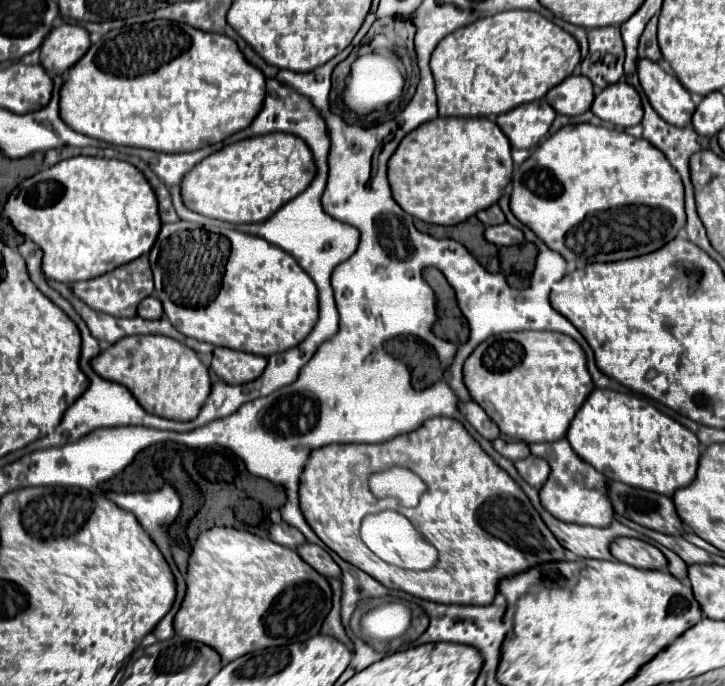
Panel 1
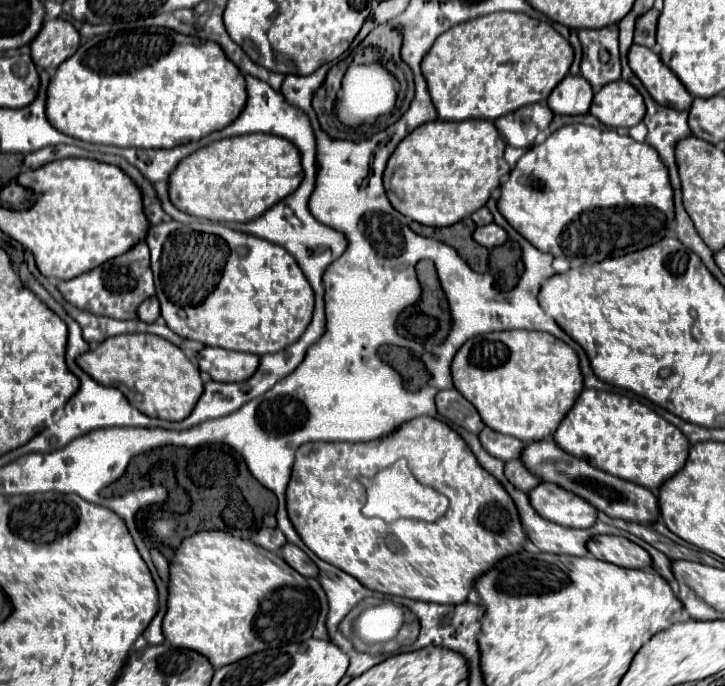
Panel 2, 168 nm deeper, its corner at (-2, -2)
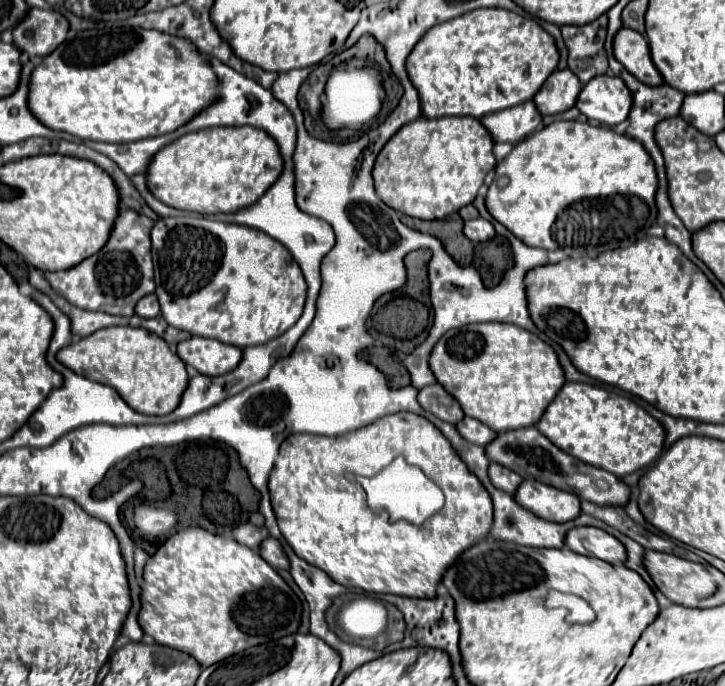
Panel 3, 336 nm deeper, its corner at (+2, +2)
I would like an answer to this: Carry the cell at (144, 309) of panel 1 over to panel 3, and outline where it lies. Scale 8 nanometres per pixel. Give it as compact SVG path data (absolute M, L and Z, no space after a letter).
M156 294L144 296L144 298L136 304L136 314L142 316L142 318L156 318L156 316L160 314L160 306L158 306Z

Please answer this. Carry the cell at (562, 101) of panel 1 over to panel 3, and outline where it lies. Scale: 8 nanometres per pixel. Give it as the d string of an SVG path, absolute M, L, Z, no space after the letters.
M566 68L566 70L554 70L532 100L536 102L536 108L540 110L542 116L552 116L570 110L576 104L578 94L580 94L580 82Z

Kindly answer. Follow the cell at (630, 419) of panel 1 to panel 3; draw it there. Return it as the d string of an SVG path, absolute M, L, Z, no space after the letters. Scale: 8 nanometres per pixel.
M566 382L536 422L536 428L566 454L604 468L618 478L650 466L664 444L664 428L648 412L624 396L584 382Z

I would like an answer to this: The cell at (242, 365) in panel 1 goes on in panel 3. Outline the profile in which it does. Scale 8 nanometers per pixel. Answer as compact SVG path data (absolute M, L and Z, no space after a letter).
M192 336L180 342L176 352L184 364L206 376L226 374L234 370L242 360L242 348L228 346L220 340L210 340L202 336Z

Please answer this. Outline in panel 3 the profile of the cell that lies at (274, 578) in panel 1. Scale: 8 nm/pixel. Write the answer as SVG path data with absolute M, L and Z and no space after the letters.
M186 528L172 534L156 550L156 554L148 558L142 578L138 612L142 632L152 636L156 644L190 654L202 668L208 668L250 646L294 634L300 626L300 600L276 574L276 570L254 550L202 528Z

